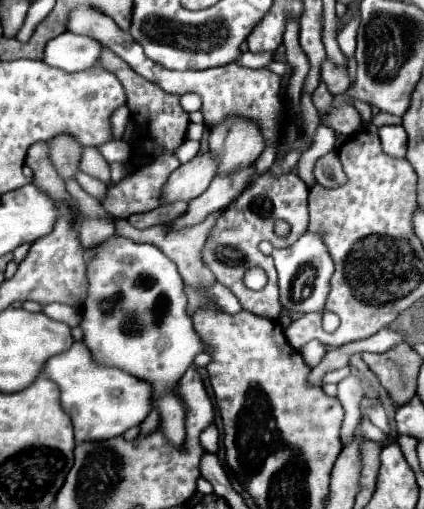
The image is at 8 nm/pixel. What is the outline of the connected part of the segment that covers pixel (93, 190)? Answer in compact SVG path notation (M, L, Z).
M81 173L81 177L77 179L77 183L81 185L83 191L87 191L91 197L95 197L97 201L103 201L105 199L105 191L107 191L107 185L105 183L99 183L97 179L91 179L89 175Z

